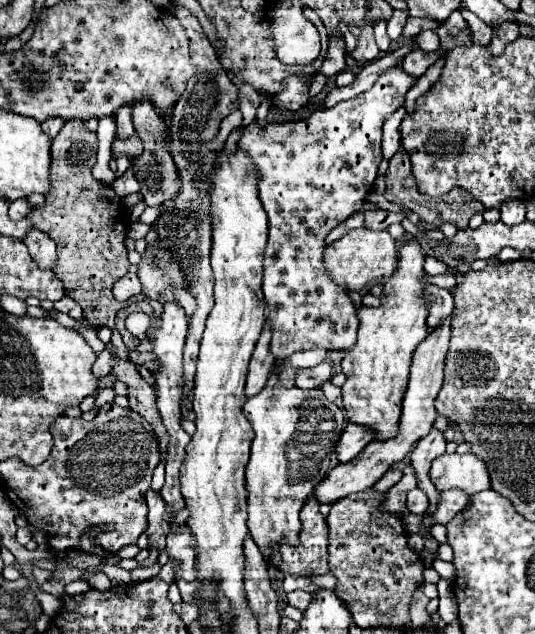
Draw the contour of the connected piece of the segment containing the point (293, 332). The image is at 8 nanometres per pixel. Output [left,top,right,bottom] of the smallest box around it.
[237,68,417,360]

